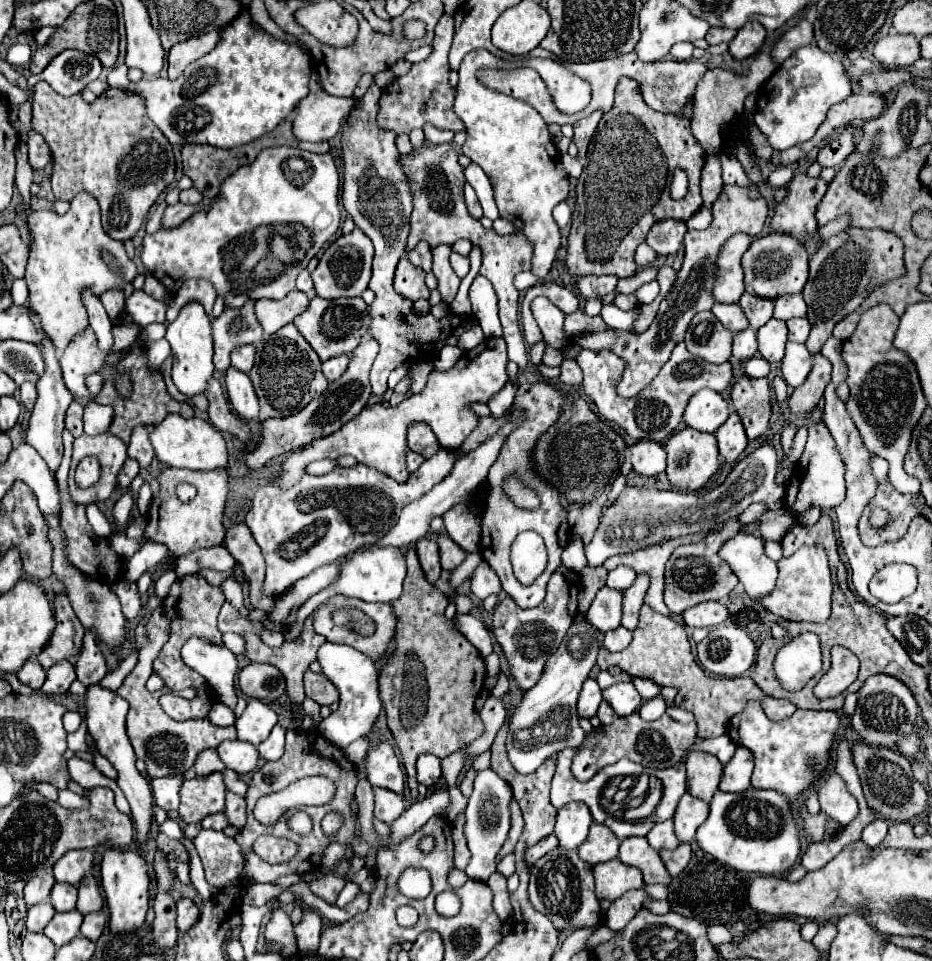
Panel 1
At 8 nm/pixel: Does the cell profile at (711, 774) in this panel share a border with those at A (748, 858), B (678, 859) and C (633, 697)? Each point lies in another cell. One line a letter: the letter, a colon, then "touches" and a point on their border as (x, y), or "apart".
A: touches (713, 795)
B: apart
C: apart

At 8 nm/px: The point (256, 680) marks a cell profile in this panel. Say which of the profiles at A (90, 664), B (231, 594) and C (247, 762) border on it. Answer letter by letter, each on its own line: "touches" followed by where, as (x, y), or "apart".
A: apart
B: apart
C: apart

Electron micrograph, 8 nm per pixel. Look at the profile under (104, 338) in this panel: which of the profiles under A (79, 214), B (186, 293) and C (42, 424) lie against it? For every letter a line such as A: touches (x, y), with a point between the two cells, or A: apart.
A: touches (84, 304)
B: apart
C: apart

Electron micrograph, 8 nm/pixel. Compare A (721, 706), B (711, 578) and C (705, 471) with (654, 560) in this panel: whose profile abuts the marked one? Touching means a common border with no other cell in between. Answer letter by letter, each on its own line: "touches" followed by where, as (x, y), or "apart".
A: touches (656, 611)
B: touches (670, 556)
C: apart

